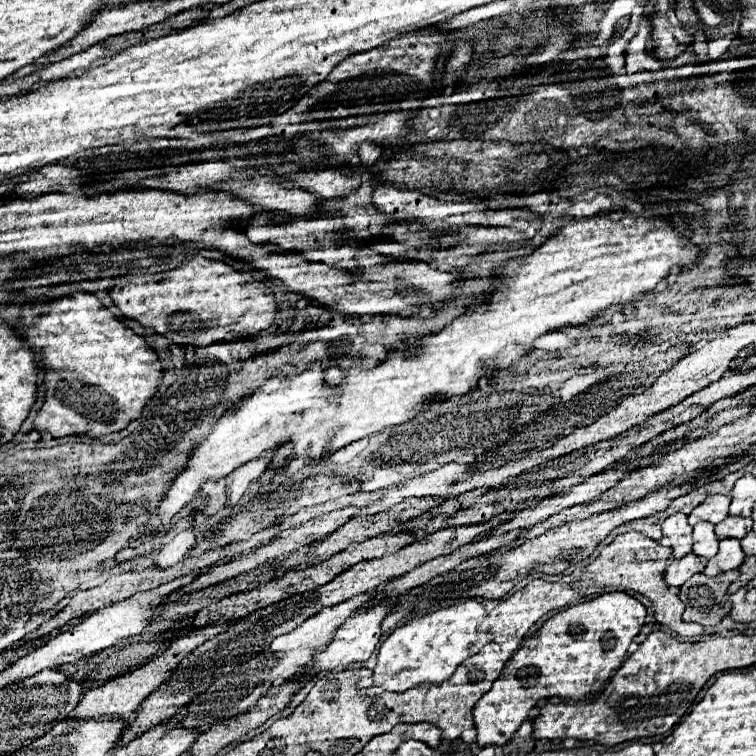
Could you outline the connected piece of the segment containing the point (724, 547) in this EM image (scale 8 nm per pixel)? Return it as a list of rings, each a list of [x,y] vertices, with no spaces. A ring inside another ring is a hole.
[[[725,538],[719,542],[719,552],[717,552],[717,556],[713,556],[709,560],[703,574],[717,576],[717,574],[727,572],[727,570],[737,570],[743,564],[743,560],[745,560],[745,552],[741,550],[739,540]]]

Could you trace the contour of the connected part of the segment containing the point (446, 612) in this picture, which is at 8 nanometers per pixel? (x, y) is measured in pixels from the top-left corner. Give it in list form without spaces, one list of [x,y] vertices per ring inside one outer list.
[[[467,600],[461,604],[445,606],[417,620],[411,620],[405,626],[399,626],[379,648],[377,666],[373,670],[373,684],[389,692],[405,692],[423,682],[445,682],[453,676],[465,658],[477,654],[485,644],[493,640],[491,634],[477,630],[477,624],[483,620],[483,616],[483,604],[477,600]]]

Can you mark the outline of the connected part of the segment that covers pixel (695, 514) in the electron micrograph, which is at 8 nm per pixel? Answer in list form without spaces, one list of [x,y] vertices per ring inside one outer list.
[[[723,494],[707,496],[707,500],[689,514],[689,524],[695,526],[697,522],[703,522],[703,520],[711,524],[719,524],[723,518],[729,516],[729,504],[731,504],[729,496],[723,496]]]

